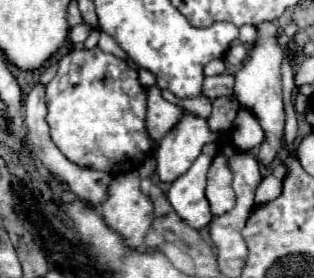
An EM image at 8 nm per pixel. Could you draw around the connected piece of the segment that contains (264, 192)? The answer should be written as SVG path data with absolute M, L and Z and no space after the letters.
M267 175L261 185L257 187L257 193L255 193L255 203L257 205L263 205L267 201L273 201L275 197L281 195L281 181L273 175Z

